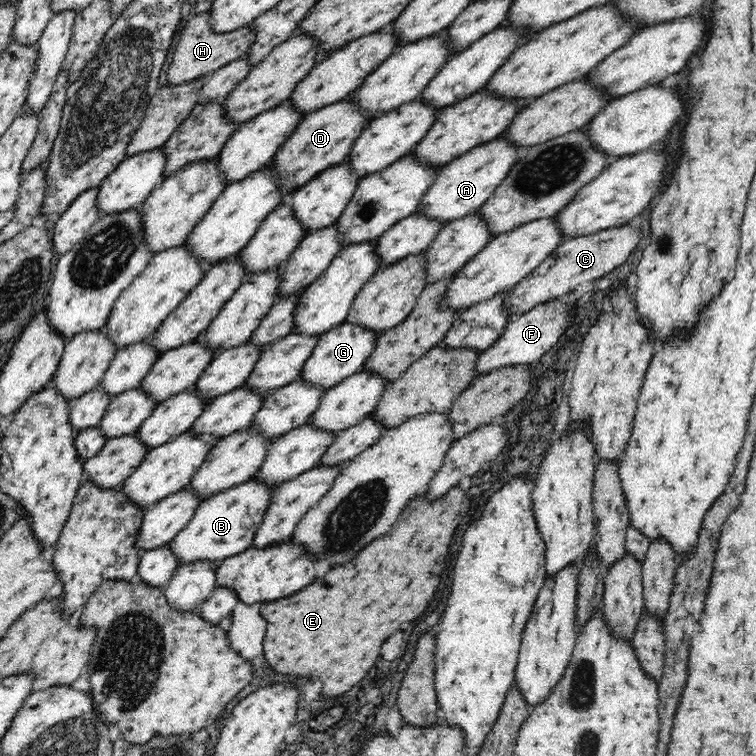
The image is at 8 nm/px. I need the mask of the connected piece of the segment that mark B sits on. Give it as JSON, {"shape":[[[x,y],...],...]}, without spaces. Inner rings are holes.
{"shape":[[[252,477],[246,482],[209,496],[196,508],[192,520],[171,540],[172,553],[176,553],[178,561],[183,565],[208,559],[219,563],[248,550],[253,545],[260,524],[264,522],[278,485],[280,484],[274,486]]]}

